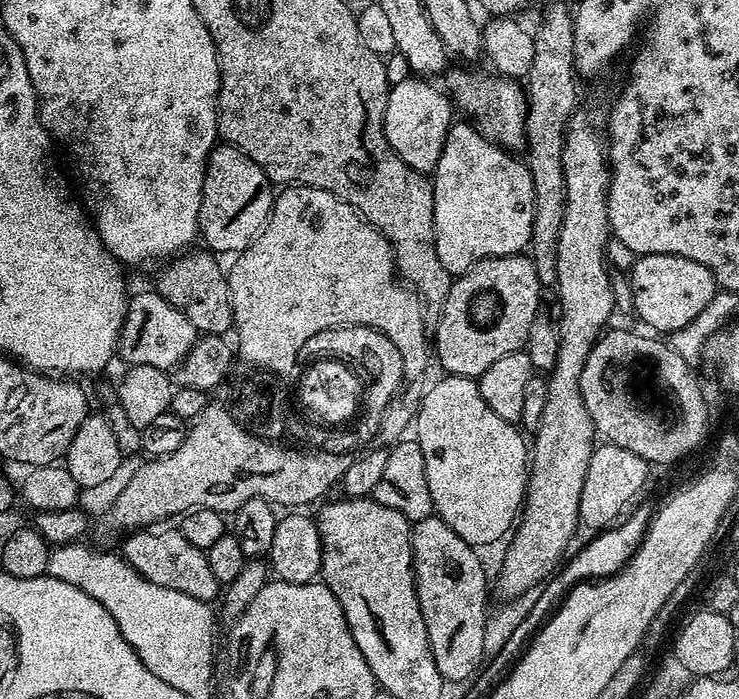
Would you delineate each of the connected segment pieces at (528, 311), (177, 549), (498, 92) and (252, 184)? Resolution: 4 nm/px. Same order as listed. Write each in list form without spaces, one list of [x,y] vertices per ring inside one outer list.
[[[531,255],[491,256],[479,260],[465,272],[459,273],[450,286],[450,294],[439,309],[440,321],[434,332],[434,356],[440,359],[443,371],[449,376],[480,377],[498,358],[506,358],[506,354],[521,351],[530,334],[530,326],[538,314],[536,308],[540,304],[542,285],[536,267],[532,265]]]
[[[136,530],[124,544],[123,559],[129,566],[138,570],[142,578],[154,582],[158,586],[166,586],[170,590],[178,590],[178,594],[190,594],[190,598],[198,598],[209,602],[221,595],[222,585],[214,573],[210,571],[208,553],[198,546],[190,546],[186,538],[178,530],[172,532],[156,532],[160,530]]]
[[[454,68],[447,73],[447,76],[449,75],[447,91],[455,107],[459,111],[461,108],[462,111],[469,112],[473,116],[469,117],[475,121],[480,131],[501,148],[523,149],[525,147],[526,114],[528,113],[528,98],[525,89],[517,81],[499,74],[483,76],[480,72],[467,72],[464,68]]]
[[[217,143],[212,153],[208,155],[206,178],[202,186],[199,239],[205,240],[209,244],[205,245],[216,254],[221,254],[220,252],[232,252],[231,254],[245,252],[266,226],[266,222],[272,213],[273,199],[274,185],[271,180],[265,177],[263,170],[258,166],[258,162],[254,162],[242,150],[235,148],[233,144]]]

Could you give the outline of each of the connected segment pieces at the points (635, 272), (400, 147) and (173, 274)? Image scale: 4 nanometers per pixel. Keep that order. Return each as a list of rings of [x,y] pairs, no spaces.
[[[674,254],[637,256],[630,269],[634,308],[637,318],[656,334],[669,334],[689,326],[718,293],[718,285],[710,270],[699,262],[690,262]]]
[[[408,78],[391,85],[388,90],[386,114],[384,115],[384,133],[386,142],[414,170],[431,174],[436,170],[436,163],[442,154],[446,134],[454,123],[454,104],[443,91],[435,88],[435,83],[424,78]]]
[[[188,250],[175,257],[173,268],[168,268],[154,284],[155,291],[176,307],[196,327],[197,333],[203,335],[218,335],[233,331],[232,304],[228,301],[228,278],[225,269],[211,251],[196,252]]]

